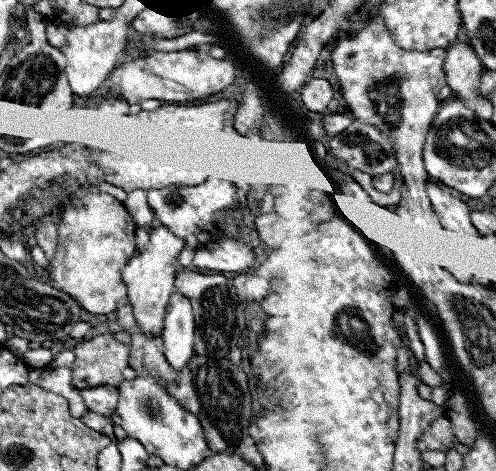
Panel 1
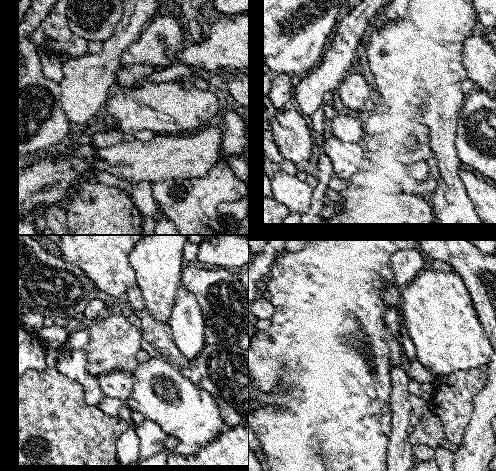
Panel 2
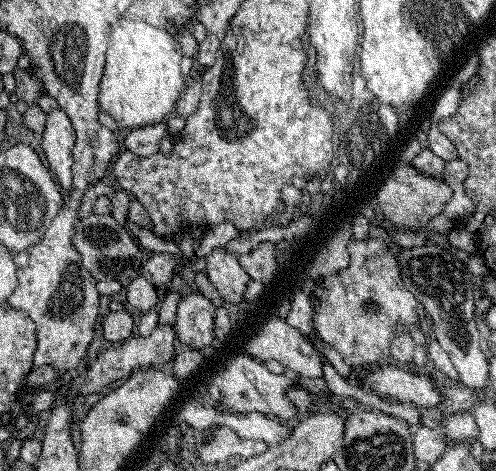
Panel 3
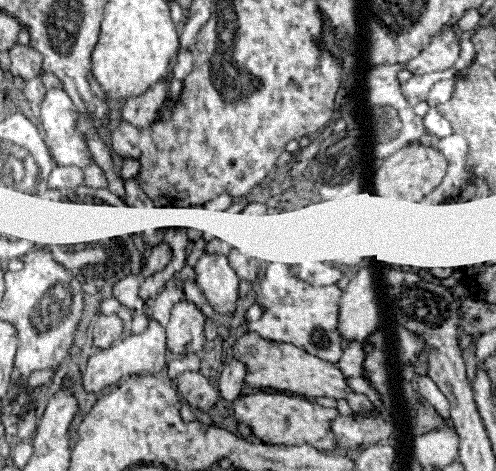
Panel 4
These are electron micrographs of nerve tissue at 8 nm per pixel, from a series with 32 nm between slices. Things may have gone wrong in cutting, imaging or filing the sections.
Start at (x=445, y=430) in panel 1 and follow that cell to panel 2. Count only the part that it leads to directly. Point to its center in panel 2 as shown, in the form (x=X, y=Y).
(x=428, y=430)

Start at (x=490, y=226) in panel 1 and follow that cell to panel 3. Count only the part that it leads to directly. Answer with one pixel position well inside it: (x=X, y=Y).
(x=35, y=119)

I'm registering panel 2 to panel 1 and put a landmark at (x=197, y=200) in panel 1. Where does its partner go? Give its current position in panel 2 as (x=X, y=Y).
(x=200, y=192)

